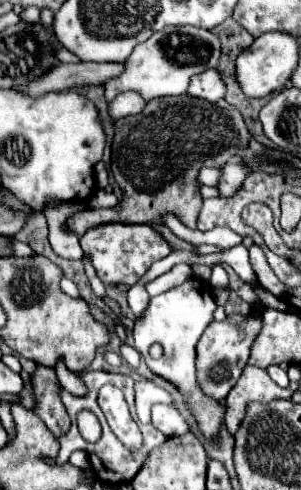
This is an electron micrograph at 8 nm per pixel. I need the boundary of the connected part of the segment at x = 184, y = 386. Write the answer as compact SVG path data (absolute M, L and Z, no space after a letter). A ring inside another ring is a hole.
M190 278L184 284L170 288L166 292L162 292L160 296L154 296L148 304L148 308L136 316L136 324L132 330L134 336L134 348L144 356L148 368L154 374L164 376L166 380L174 382L186 396L186 402L190 404L196 420L200 422L200 428L204 432L206 438L216 438L218 434L218 426L224 420L224 412L226 406L224 402L206 398L202 394L202 390L196 384L196 368L194 368L194 360L196 360L196 342L200 340L202 332L206 330L206 326L212 322L212 312L216 310L214 298L212 298L212 290L208 286L208 282L202 282L198 278ZM158 342L164 348L162 358L154 360L148 354L148 348Z

